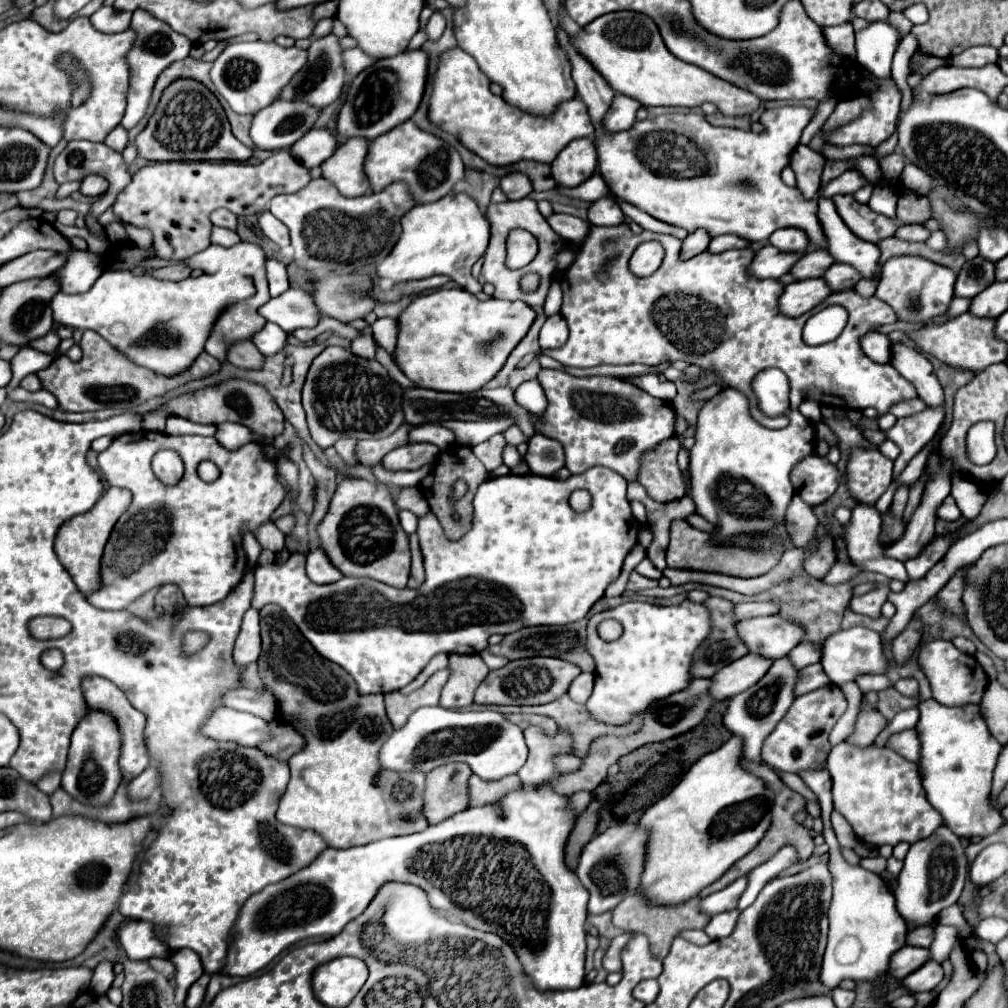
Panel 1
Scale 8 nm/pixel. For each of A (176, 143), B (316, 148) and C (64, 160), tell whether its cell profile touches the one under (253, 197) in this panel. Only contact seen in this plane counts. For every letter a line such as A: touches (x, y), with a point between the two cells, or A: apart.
A: touches (198, 160)
B: touches (299, 159)
C: touches (122, 190)

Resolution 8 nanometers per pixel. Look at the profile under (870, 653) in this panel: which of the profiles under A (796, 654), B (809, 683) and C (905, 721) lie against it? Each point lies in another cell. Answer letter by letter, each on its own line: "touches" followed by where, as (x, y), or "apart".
A: touches (821, 652)
B: touches (824, 672)
C: apart

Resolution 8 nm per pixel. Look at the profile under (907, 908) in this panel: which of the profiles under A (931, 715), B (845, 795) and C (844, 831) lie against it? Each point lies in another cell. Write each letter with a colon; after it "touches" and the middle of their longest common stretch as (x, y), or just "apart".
A: touches (953, 831)
B: touches (929, 835)
C: apart

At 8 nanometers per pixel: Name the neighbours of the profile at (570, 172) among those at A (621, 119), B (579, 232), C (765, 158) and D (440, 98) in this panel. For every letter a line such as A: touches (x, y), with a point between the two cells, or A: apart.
A: apart
B: apart
C: touches (596, 153)
D: touches (569, 143)

